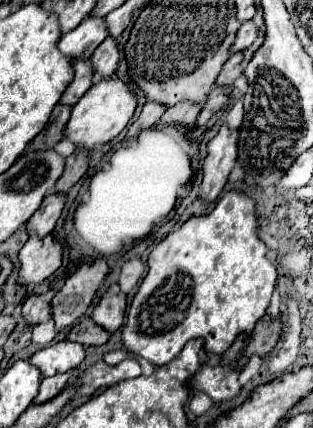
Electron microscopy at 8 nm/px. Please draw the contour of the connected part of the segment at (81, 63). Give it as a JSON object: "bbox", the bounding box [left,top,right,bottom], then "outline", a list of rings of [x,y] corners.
{"bbox":[62,58,94,106],"outline":[[[80,58],[78,62],[74,62],[74,80],[72,84],[66,88],[64,96],[62,96],[62,104],[68,104],[68,106],[74,106],[86,92],[88,88],[92,86],[92,78],[94,78],[94,66],[90,64],[88,58]]]}

